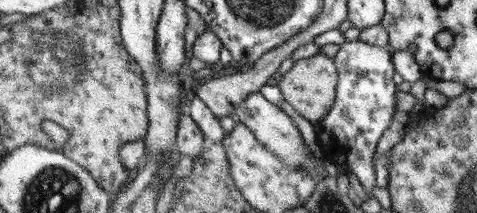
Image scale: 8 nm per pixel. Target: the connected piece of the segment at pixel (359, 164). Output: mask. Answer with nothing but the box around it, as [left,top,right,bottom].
[313,40,400,192]

